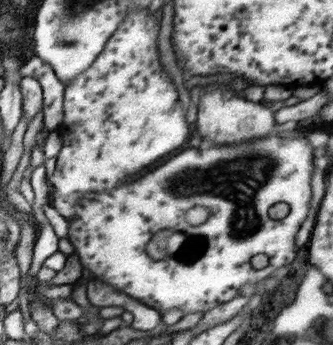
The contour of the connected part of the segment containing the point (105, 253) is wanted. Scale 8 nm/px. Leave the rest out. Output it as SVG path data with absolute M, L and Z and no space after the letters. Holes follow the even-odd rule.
M261 137L253 139L252 143L237 143L233 145L202 144L197 148L185 148L171 159L165 159L154 167L153 171L142 174L139 183L131 183L129 187L121 187L121 191L109 191L109 195L93 197L95 203L85 205L81 215L68 222L67 241L70 242L74 254L79 257L81 265L87 267L97 279L113 285L125 295L149 305L161 313L163 310L175 308L181 315L193 312L203 313L217 307L223 301L229 301L239 293L243 283L254 284L263 279L271 271L281 265L287 265L293 257L293 241L301 221L309 209L309 179L311 179L311 153L305 139L287 139L287 137ZM274 203L289 205L289 213L283 219L273 220L267 216L267 209ZM193 207L207 209L206 222L201 227L189 229L185 221L185 213ZM159 231L177 231L185 237L191 237L195 243L195 265L189 261L175 265L175 255L165 257L161 261L151 259L145 253L147 241L153 233ZM263 253L268 263L262 269L251 267L251 257Z

